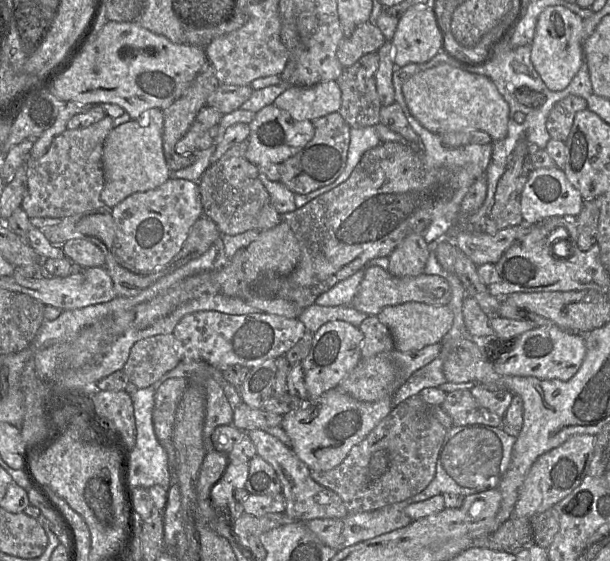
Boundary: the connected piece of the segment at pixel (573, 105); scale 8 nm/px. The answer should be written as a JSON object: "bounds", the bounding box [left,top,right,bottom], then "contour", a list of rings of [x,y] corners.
{"bounds":[546,95,587,143],"contour":[[[569,95],[558,101],[553,106],[546,123],[550,137],[566,143],[575,114],[586,108],[587,102],[580,96]]]}

